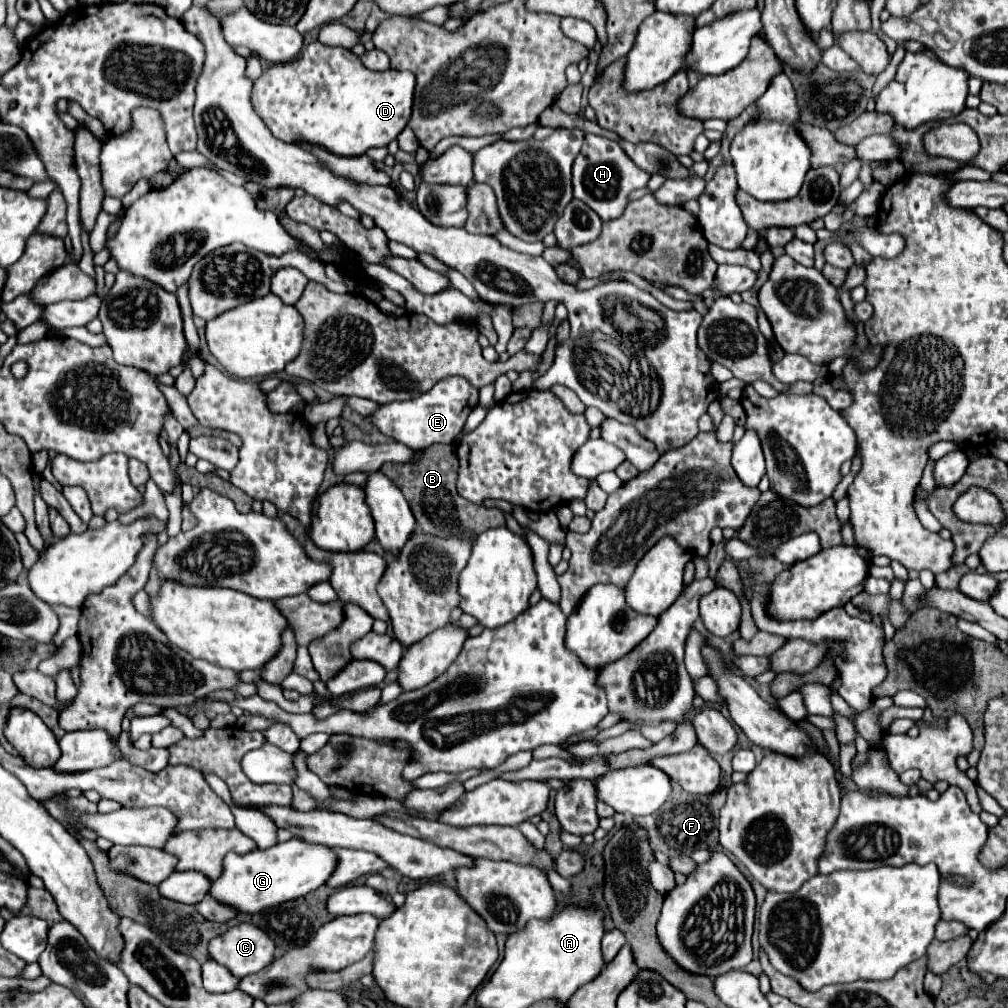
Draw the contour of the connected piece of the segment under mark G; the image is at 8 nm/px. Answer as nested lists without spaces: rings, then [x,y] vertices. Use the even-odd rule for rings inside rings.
[[[298,839],[278,843],[270,849],[256,849],[246,855],[228,853],[224,857],[224,871],[210,887],[210,895],[218,903],[226,903],[236,913],[260,913],[268,907],[304,897],[326,883],[332,869],[336,867],[336,855],[324,845],[312,845]]]

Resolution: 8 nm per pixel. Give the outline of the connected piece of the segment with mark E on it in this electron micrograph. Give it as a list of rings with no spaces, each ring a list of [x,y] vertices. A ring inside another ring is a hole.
[[[446,377],[424,395],[410,401],[386,403],[380,409],[376,409],[370,417],[384,435],[392,437],[398,443],[404,443],[406,447],[412,447],[414,451],[420,451],[432,443],[454,443],[456,435],[462,431],[466,423],[466,417],[472,413],[472,409],[476,409],[476,405],[478,389],[472,387],[468,379]]]

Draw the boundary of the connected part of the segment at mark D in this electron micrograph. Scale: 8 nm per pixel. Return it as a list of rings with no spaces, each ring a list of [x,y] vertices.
[[[314,41],[302,49],[296,61],[274,65],[260,75],[252,89],[252,105],[268,129],[286,143],[306,139],[308,143],[320,143],[336,155],[364,155],[368,147],[386,147],[408,125],[414,105],[414,87],[416,77],[412,71],[372,71],[364,67],[360,57],[350,49]]]

